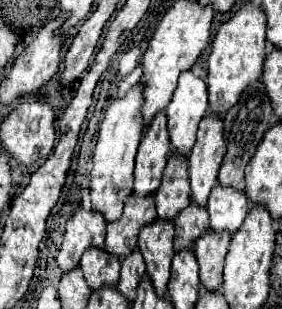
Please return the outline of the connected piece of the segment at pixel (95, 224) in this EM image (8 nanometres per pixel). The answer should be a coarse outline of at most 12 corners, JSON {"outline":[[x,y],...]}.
{"outline":[[79,207],[57,255],[63,273],[89,247],[103,249],[105,219]]}

